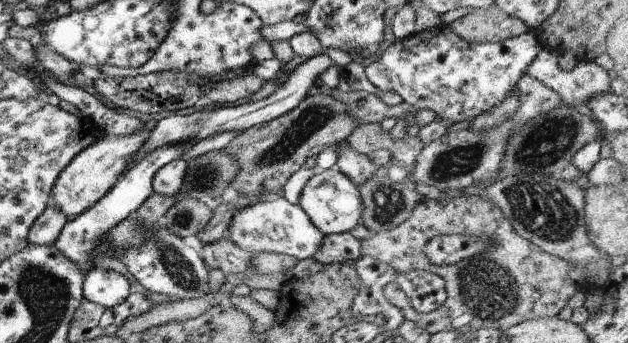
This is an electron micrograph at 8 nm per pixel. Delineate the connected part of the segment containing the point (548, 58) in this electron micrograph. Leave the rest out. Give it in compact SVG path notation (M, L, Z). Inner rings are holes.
M542 48L533 61L529 63L524 73L527 73L529 77L533 77L533 79L537 79L545 87L553 89L553 92L561 97L563 105L584 111L586 104L589 102L589 97L610 91L610 80L607 73L601 67L595 65L594 62L580 61L571 71L563 71L563 69L559 69L557 61L556 51Z

